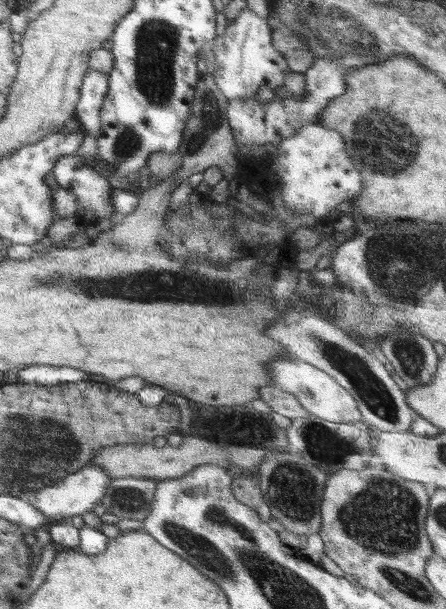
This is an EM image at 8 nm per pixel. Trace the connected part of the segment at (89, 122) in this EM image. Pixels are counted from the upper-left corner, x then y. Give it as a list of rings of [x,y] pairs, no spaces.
[[[94,70],[86,73],[74,115],[84,133],[95,136],[100,134],[100,114],[108,88],[108,74]]]

